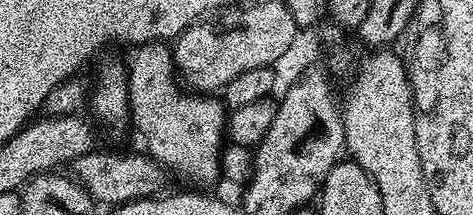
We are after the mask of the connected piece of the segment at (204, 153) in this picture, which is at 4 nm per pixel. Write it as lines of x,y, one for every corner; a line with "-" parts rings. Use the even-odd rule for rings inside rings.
150,42
134,47
132,52
133,57
127,60
129,115
131,124
137,127
138,134
145,139
144,151
157,160
162,168
170,173
177,172
179,179
189,183
186,185
197,190
212,189
209,187
222,179
221,153
227,140
227,109
224,103
216,95
194,94
182,87
177,65
173,62
173,49
168,43

